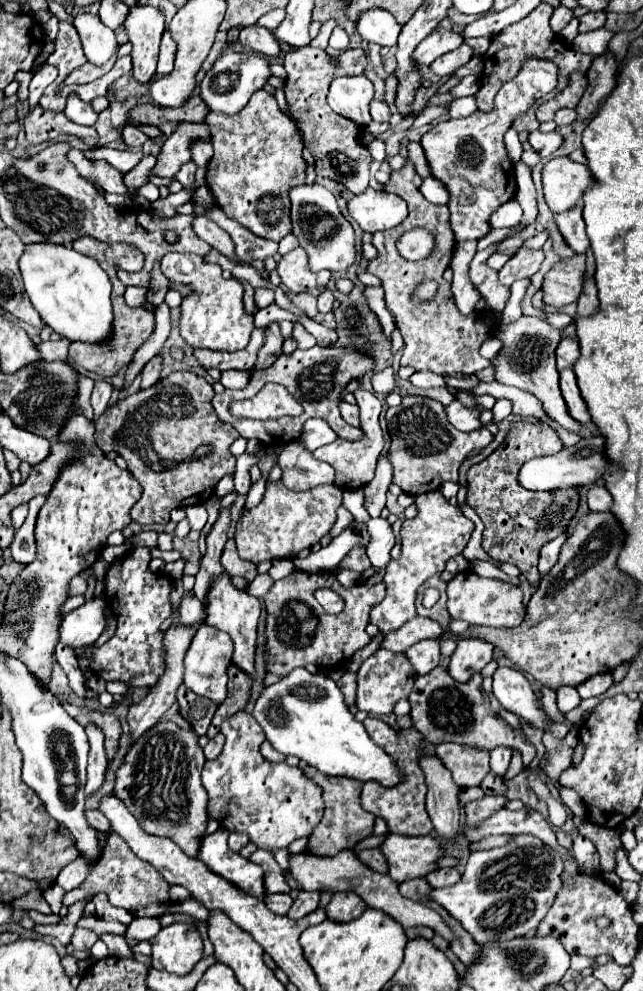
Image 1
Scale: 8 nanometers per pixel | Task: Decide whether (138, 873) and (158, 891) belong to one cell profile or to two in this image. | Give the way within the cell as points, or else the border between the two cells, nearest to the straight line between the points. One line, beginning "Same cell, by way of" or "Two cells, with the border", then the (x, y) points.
Same cell, by way of (152, 879)

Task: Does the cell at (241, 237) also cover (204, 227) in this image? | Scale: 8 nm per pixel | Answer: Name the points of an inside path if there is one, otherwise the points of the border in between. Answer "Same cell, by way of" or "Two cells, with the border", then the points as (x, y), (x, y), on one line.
Two cells, with the border (205, 215), (205, 217), (213, 220), (222, 230), (225, 230), (230, 235), (237, 260)

